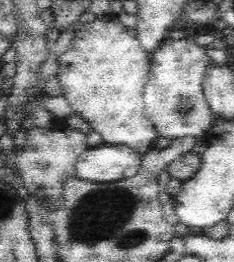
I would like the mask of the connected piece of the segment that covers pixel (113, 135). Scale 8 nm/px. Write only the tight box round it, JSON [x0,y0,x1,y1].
[56,16,158,156]

